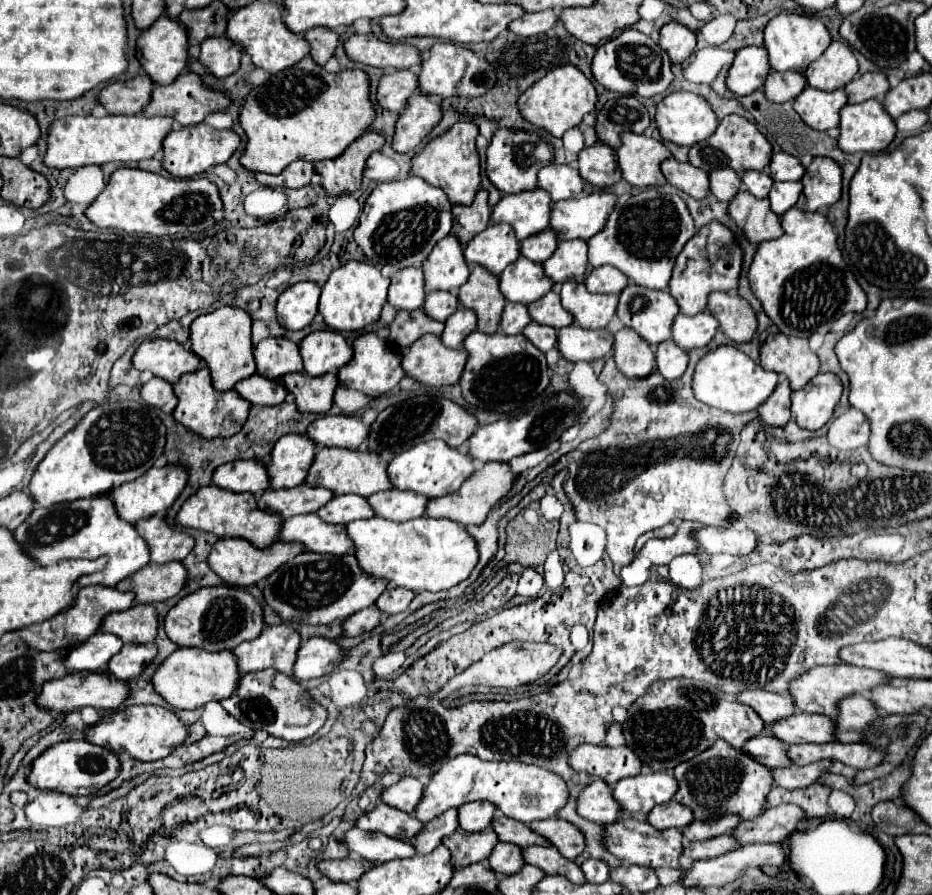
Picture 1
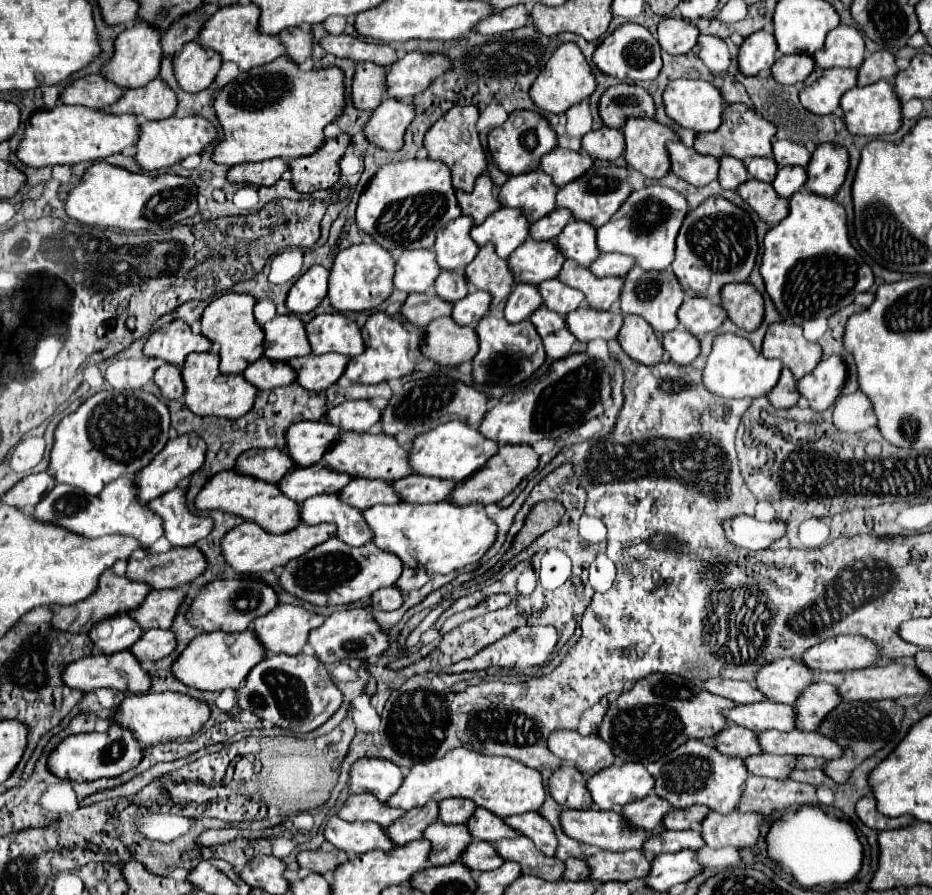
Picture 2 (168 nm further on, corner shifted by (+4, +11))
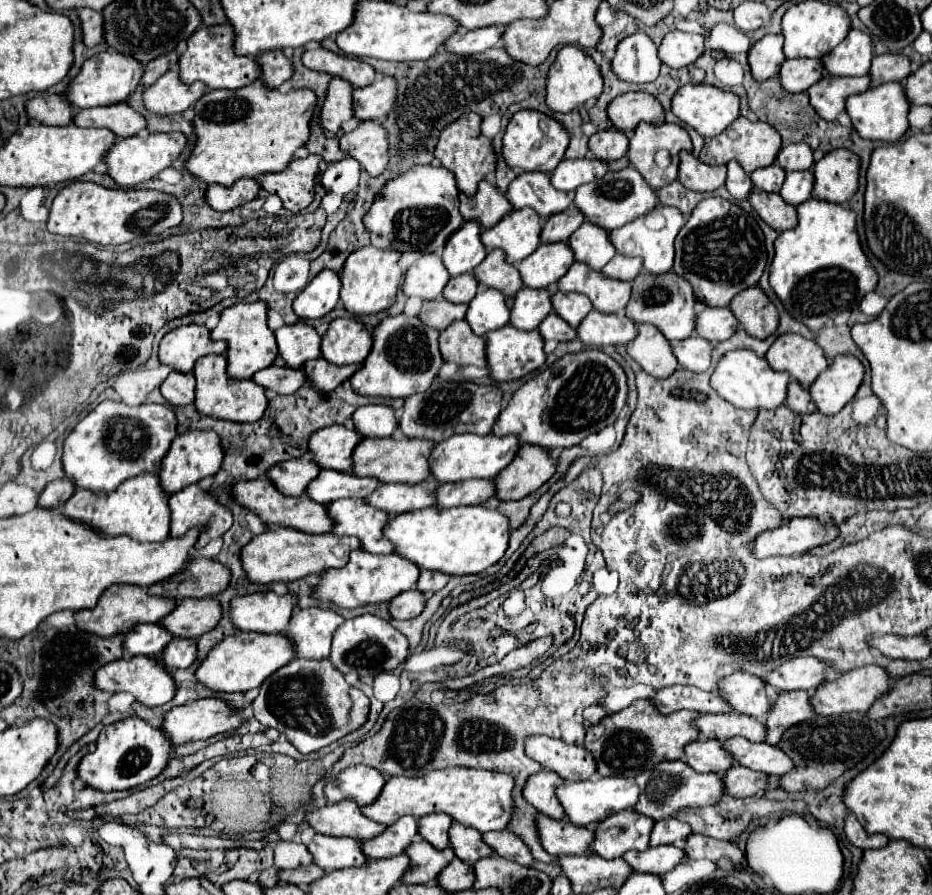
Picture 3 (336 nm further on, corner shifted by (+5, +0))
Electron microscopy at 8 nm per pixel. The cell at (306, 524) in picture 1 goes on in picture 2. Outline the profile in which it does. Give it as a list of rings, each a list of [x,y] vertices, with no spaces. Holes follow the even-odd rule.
[[[338,493],[332,495],[316,495],[302,503],[300,509],[302,523],[318,525],[318,523],[334,523],[338,527],[338,539],[352,545],[362,547],[372,541],[372,529],[368,527],[360,509],[340,501]]]

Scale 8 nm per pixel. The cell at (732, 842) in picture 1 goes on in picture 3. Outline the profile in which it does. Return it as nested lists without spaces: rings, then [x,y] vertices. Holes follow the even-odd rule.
[[[649,846],[645,852],[627,852],[623,856],[635,872],[649,872],[649,874],[665,874],[673,870],[679,862],[687,858],[687,854],[677,846]]]

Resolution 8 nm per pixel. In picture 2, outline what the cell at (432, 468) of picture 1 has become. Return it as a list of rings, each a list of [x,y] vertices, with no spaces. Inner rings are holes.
[[[448,421],[414,439],[414,445],[410,451],[410,465],[418,475],[466,481],[476,471],[480,471],[486,465],[486,461],[496,453],[498,453],[496,441],[484,437],[478,429],[470,427],[464,421]]]

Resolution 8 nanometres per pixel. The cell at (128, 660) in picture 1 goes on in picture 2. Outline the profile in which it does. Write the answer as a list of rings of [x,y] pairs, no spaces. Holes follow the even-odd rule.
[[[148,629],[144,637],[132,647],[132,653],[140,661],[158,661],[168,657],[176,649],[176,635],[164,629]]]

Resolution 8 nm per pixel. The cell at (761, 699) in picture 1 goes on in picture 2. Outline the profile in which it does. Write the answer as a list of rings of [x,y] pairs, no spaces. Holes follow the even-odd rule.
[[[708,679],[704,681],[704,689],[708,693],[726,697],[734,703],[756,703],[762,701],[760,693],[756,693],[756,689],[752,689],[752,683],[744,683],[744,681],[728,681],[728,679]]]

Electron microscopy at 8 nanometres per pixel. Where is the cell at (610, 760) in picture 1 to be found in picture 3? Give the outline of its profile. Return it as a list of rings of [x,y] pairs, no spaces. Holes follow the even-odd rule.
[[[529,736],[525,752],[537,760],[545,770],[557,772],[565,782],[589,780],[597,772],[595,758],[577,744],[567,744],[549,736]]]

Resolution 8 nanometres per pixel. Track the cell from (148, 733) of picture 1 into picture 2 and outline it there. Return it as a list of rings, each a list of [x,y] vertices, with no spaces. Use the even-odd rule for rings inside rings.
[[[146,693],[146,695],[130,695],[126,697],[116,713],[116,723],[124,725],[126,729],[136,735],[136,739],[144,747],[154,747],[160,741],[174,741],[178,737],[186,739],[198,733],[204,723],[210,719],[210,703],[194,699],[184,693]]]

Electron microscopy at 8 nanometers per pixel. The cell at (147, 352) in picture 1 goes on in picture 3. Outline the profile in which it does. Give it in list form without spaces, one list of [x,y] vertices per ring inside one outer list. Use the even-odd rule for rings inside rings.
[[[179,326],[167,332],[159,344],[159,362],[179,372],[191,372],[197,358],[207,354],[223,354],[225,342],[213,342],[205,326]]]

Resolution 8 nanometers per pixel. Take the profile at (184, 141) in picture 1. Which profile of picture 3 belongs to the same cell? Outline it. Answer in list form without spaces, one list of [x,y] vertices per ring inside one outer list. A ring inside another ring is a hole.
[[[155,132],[149,134],[147,138],[141,136],[119,138],[105,158],[105,164],[109,168],[107,172],[119,186],[133,188],[155,178],[165,168],[169,168],[171,162],[177,160],[185,148],[187,148],[187,136],[183,132]]]

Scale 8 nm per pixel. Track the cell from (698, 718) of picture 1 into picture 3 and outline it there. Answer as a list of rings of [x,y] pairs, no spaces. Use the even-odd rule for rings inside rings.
[[[635,700],[631,706],[605,716],[599,724],[587,728],[583,746],[597,760],[597,772],[601,776],[625,776],[635,778],[639,772],[651,770],[663,760],[675,760],[683,756],[683,748],[699,738],[695,728],[695,716],[699,712],[679,710],[673,714],[661,714],[653,700]]]

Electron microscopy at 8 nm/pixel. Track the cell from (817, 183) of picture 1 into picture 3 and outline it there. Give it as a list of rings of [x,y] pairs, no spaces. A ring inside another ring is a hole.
[[[831,150],[813,166],[813,198],[825,202],[847,202],[859,188],[859,158],[845,150]]]

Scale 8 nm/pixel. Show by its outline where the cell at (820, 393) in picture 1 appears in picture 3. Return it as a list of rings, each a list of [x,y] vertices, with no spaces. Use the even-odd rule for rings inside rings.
[[[837,356],[811,384],[809,394],[819,412],[837,414],[857,392],[863,380],[863,364],[855,356]]]

